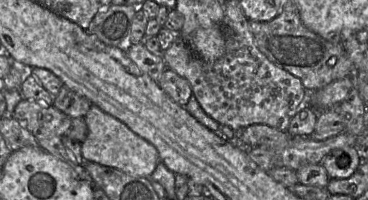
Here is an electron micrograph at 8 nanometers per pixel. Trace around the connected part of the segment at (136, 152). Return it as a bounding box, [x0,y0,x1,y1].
[81,105,160,178]

